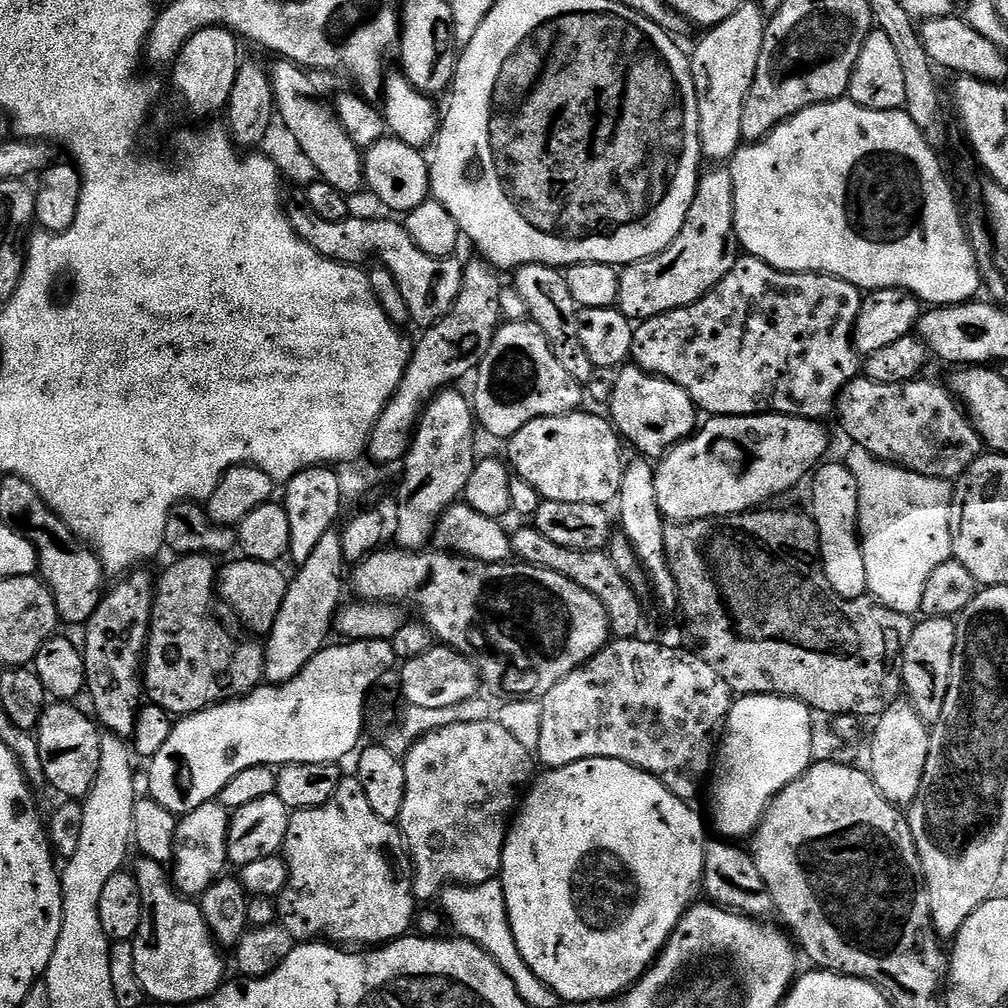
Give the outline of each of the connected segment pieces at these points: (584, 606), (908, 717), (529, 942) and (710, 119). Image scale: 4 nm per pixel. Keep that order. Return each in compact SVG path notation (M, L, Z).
M395 550L371 552L350 572L350 588L364 602L391 602L409 609L417 608L424 624L437 636L441 645L464 656L488 684L504 698L542 698L566 674L580 668L591 656L597 656L609 643L608 615L590 594L570 578L554 574L554 570L523 562L487 564L469 560L467 556L443 550Z
M907 698L896 700L880 716L875 717L876 729L872 732L872 745L868 748L867 771L874 786L897 806L911 806L922 786L922 774L926 774L926 758L930 754L929 725L918 718L918 710Z
M586 758L582 762L553 768L543 774L545 776L537 775L534 783L527 789L504 843L498 879L504 885L510 930L514 930L514 942L518 942L518 954L522 954L526 966L530 966L536 977L550 990L554 990L561 1001L592 1004L595 1000L614 1000L623 996L652 967L660 951L672 937L678 922L697 899L704 883L704 824L700 821L699 814L692 809L693 805L689 801L679 800L673 792L666 790L657 776L614 758Z
M746 2L742 6L738 6L738 10L734 10L734 14L730 14L730 18L726 18L721 24L711 25L707 29L708 32L696 44L696 49L691 49L690 59L692 62L692 77L696 83L696 97L698 98L698 134L700 135L700 151L703 159L708 162L728 162L731 161L732 155L735 154L737 148L741 147L742 141L742 106L746 102L746 94L750 90L750 86L754 82L754 70L758 70L758 54L762 50L762 42L764 41L764 30L766 27L766 14L760 8L759 3Z

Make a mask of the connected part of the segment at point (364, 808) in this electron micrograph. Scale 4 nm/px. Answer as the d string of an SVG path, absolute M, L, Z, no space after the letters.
M355 778L341 779L330 802L289 815L282 855L288 863L288 881L278 897L278 920L293 941L383 946L413 931L418 901L412 894L412 869L404 837L393 821L374 814L366 793Z

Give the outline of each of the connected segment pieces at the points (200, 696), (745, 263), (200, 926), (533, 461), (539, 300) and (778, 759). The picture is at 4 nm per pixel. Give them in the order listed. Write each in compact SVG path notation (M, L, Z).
M181 556L173 559L173 564L165 570L156 580L156 597L152 607L152 625L148 631L148 651L144 657L144 691L147 699L151 703L162 706L162 710L172 713L173 717L183 718L193 716L194 713L202 711L203 708L211 708L217 702L234 700L245 695L244 688L244 668L248 672L259 673L262 668L261 656L262 648L258 643L243 644L240 640L235 640L226 629L220 625L220 620L216 617L216 604L218 605L218 564L211 556Z
M747 254L741 255L734 262L734 266L730 270L730 274L726 274L726 278L722 278L722 282L718 282L715 286L704 295L698 302L694 302L685 308L679 308L673 312L667 312L661 316L655 316L649 320L641 320L635 325L632 333L632 354L630 357L631 363L637 368L641 368L643 372L649 372L655 376L666 378L670 382L674 382L678 386L682 386L682 390L686 390L686 394L690 394L690 398L696 403L697 409L701 413L707 414L709 417L713 416L758 416L761 414L775 414L778 416L805 416L807 420L823 421L824 416L832 416L836 411L836 401L840 399L840 392L848 385L851 380L856 379L862 372L862 357L857 352L854 345L852 345L852 331L854 330L854 322L858 318L858 310L860 309L860 302L862 299L861 289L855 288L850 282L846 282L837 276L823 276L820 272L783 272L774 266L770 266L766 262L762 262L758 258L749 256Z
M137 859L134 875L142 894L142 922L130 943L134 950L134 970L149 1001L190 1006L213 996L225 983L221 949L200 913L195 899L180 895L169 869L163 864Z
M585 410L564 416L534 418L507 441L507 463L545 500L554 502L590 502L611 505L619 497L626 455L620 449L622 437L607 419L591 416Z
M523 264L515 269L516 292L522 303L528 307L527 315L546 334L550 342L550 350L554 350L554 358L566 369L570 378L586 386L590 382L590 374L596 369L590 362L582 342L578 339L578 314L580 308L574 302L574 294L570 294L568 277L559 267L551 264Z
M740 696L733 703L730 714L724 719L724 727L722 735L718 740L718 751L714 757L714 763L710 773L710 788L712 784L712 824L717 828L721 837L727 838L732 842L743 841L745 838L751 837L755 833L756 828L760 825L760 820L764 816L764 811L768 809L768 804L775 798L779 792L786 786L790 786L790 782L794 782L806 771L806 769L814 763L814 755L812 756L812 719L814 713L807 704L801 700L794 700L791 696Z

